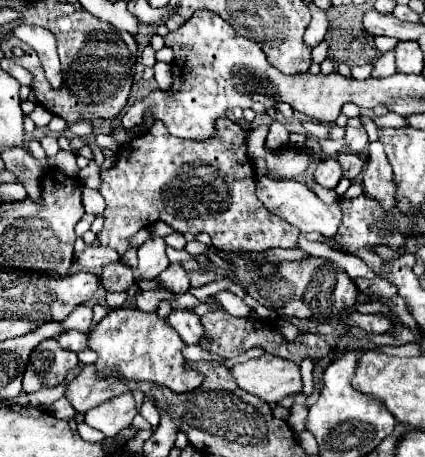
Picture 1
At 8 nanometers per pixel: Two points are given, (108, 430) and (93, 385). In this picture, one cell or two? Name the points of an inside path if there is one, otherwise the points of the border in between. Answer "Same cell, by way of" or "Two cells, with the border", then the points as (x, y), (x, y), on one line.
Two cells, with the border (84, 414), (90, 411), (91, 408), (95, 408), (95, 406), (99, 406), (99, 404), (107, 402), (107, 400), (125, 392)

